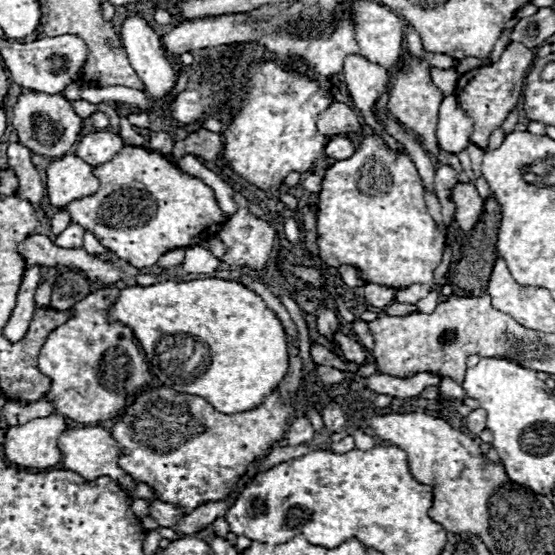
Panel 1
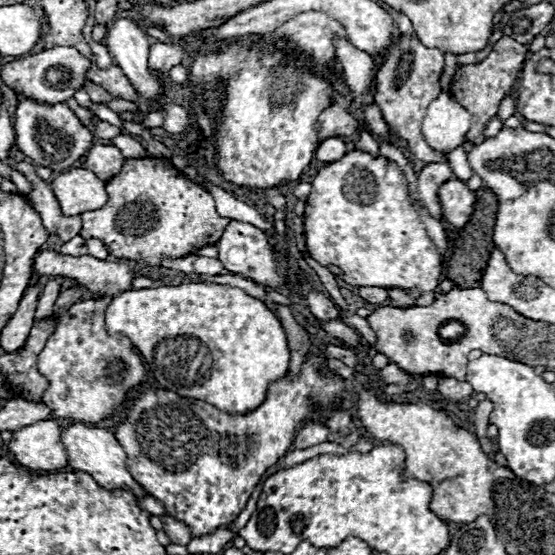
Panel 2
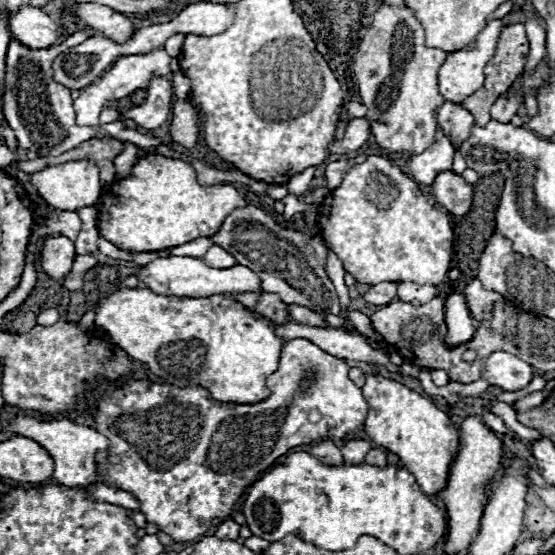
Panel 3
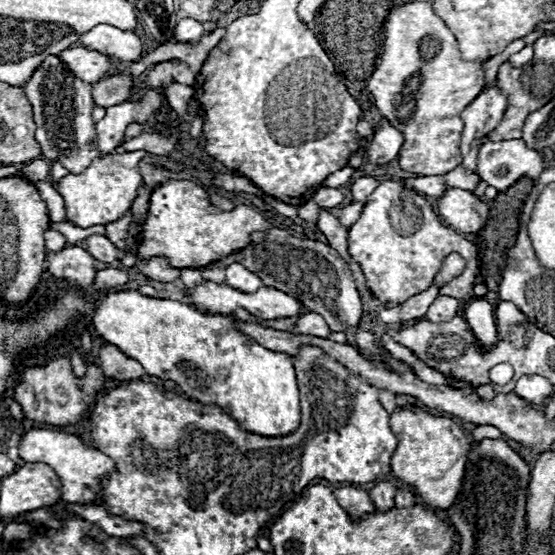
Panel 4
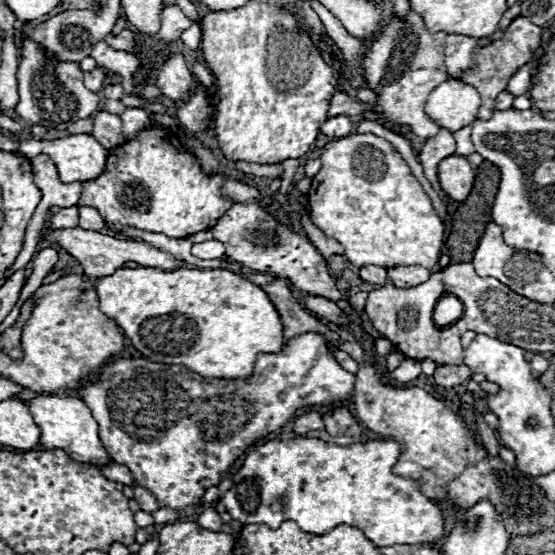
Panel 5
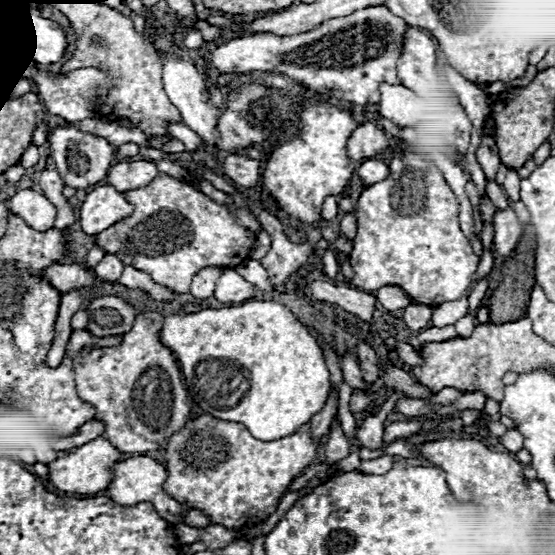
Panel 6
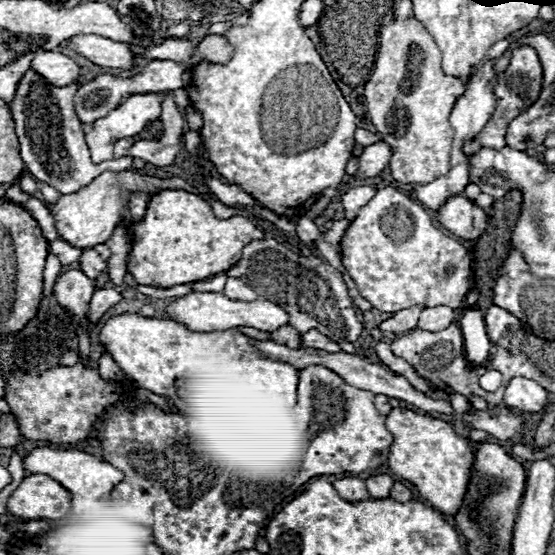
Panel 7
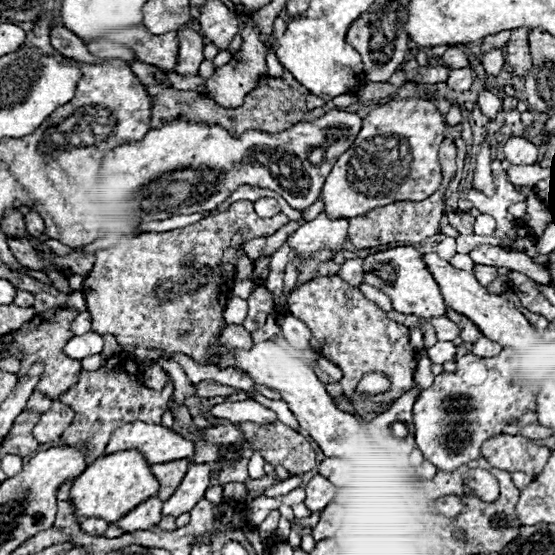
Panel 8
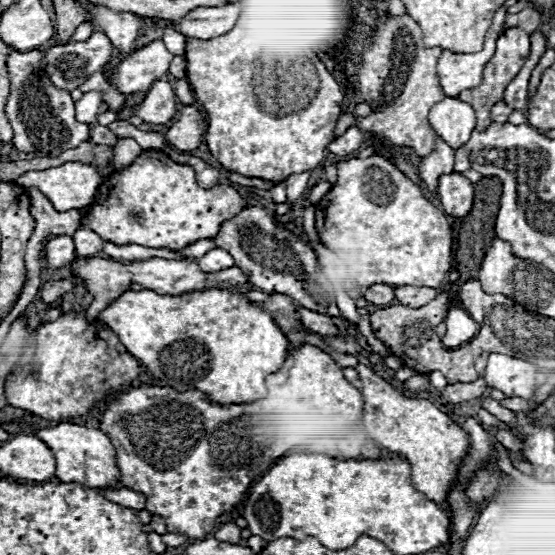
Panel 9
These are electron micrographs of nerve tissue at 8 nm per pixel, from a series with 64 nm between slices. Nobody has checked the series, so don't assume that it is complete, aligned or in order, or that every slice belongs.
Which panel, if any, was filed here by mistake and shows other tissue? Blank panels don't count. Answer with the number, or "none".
8

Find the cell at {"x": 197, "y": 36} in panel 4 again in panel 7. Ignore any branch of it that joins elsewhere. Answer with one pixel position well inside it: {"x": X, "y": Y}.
{"x": 177, "y": 32}

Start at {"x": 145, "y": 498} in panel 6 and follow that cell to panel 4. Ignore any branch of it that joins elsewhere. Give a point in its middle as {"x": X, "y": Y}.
{"x": 79, "y": 468}

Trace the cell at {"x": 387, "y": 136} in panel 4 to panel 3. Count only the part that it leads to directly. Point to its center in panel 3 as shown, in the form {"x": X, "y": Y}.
{"x": 358, "y": 131}

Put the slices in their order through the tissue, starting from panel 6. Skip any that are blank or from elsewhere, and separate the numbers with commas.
6, 1, 2, 5, 9, 3, 7, 4

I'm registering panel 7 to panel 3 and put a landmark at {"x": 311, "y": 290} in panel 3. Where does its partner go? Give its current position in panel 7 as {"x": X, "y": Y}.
{"x": 329, "y": 320}

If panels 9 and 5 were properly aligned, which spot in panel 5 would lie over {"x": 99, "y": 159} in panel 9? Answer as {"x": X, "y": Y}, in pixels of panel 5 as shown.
{"x": 107, "y": 133}

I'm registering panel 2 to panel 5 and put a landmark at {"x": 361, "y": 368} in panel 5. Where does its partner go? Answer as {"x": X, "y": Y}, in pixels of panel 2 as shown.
{"x": 362, "y": 379}

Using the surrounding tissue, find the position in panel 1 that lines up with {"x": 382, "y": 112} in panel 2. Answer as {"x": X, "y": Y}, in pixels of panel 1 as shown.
{"x": 391, "y": 115}

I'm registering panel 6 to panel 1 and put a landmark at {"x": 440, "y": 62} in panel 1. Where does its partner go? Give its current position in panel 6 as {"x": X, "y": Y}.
{"x": 474, "y": 85}

